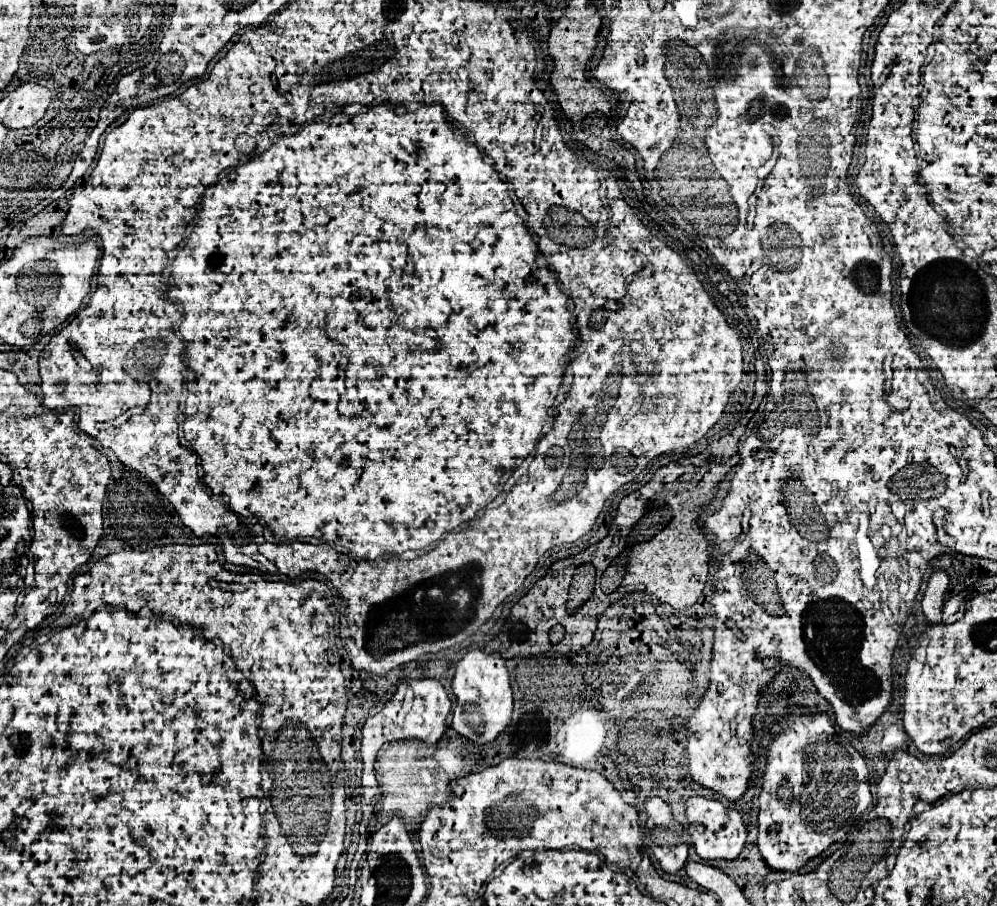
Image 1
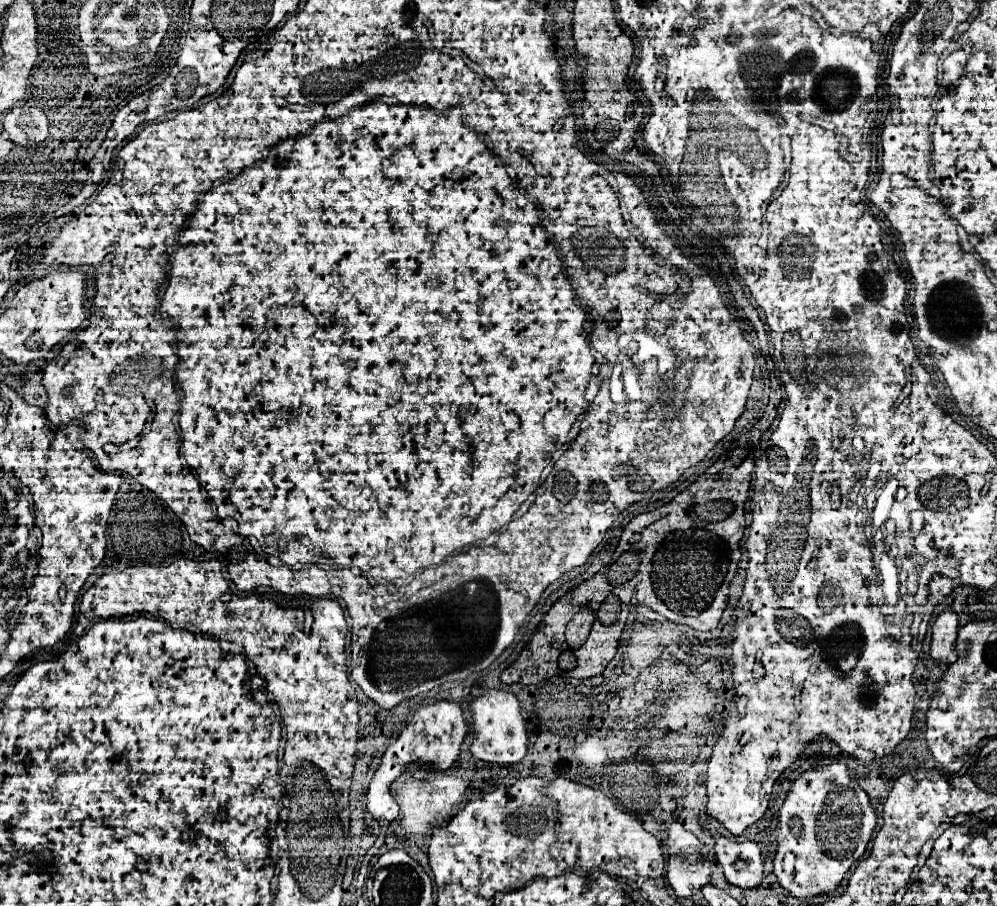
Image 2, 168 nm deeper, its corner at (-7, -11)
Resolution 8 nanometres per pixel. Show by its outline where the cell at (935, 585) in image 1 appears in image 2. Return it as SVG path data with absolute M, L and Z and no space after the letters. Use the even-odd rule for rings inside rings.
M946 608L932 624L932 646L930 656L940 662L948 664L956 654L952 654L952 646L956 642L956 628L958 628L958 614L952 608Z

